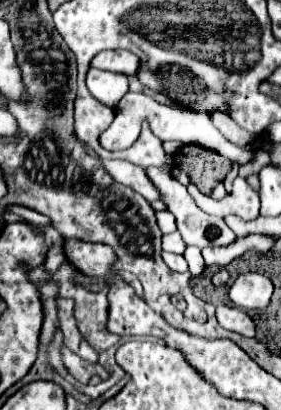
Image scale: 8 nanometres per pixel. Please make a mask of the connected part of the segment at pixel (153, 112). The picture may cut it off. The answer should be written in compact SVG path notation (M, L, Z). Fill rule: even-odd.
M127 93L115 111L115 121L111 123L111 127L101 135L101 145L105 149L127 149L141 133L141 125L149 123L151 131L161 139L161 141L181 141L181 143L197 143L203 145L207 149L215 149L219 155L223 157L231 157L233 161L237 161L239 165L243 165L245 161L251 159L253 151L241 151L239 147L235 147L231 141L227 141L211 123L207 113L193 113L175 105L165 105L155 101L151 95L147 93Z

